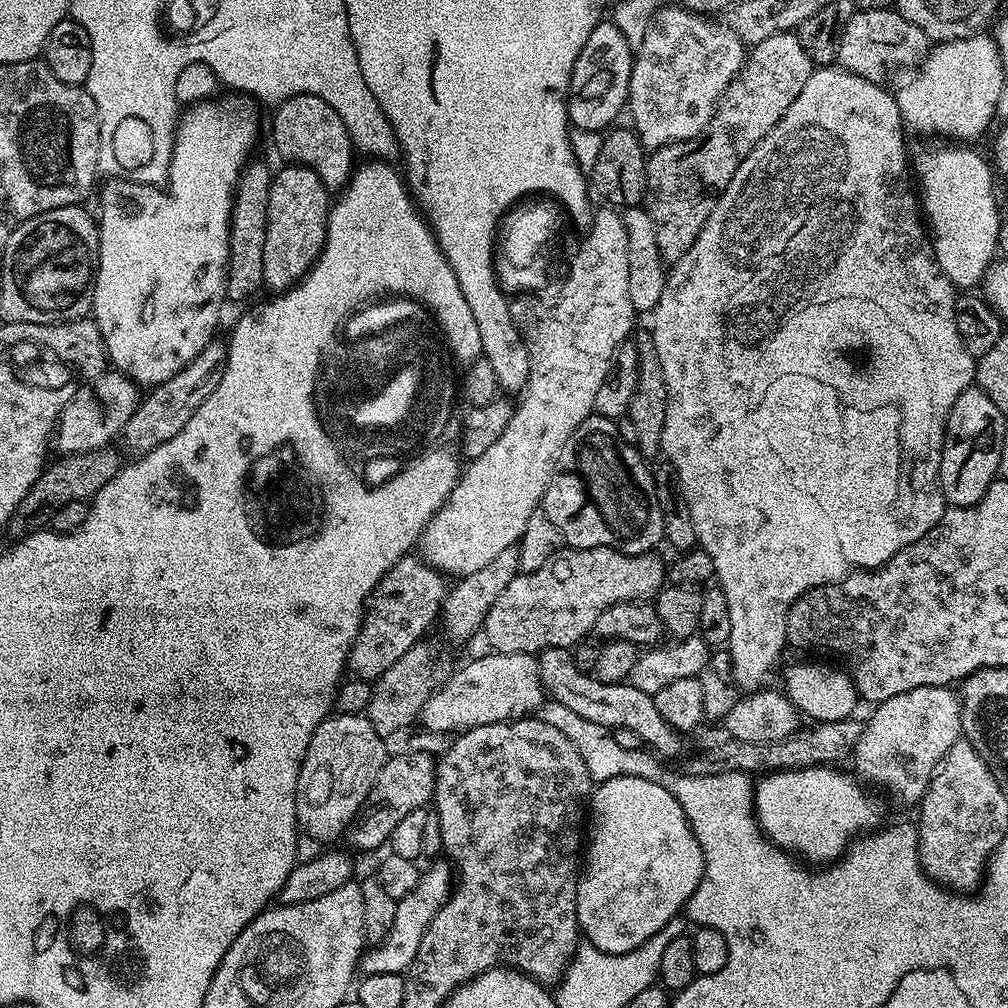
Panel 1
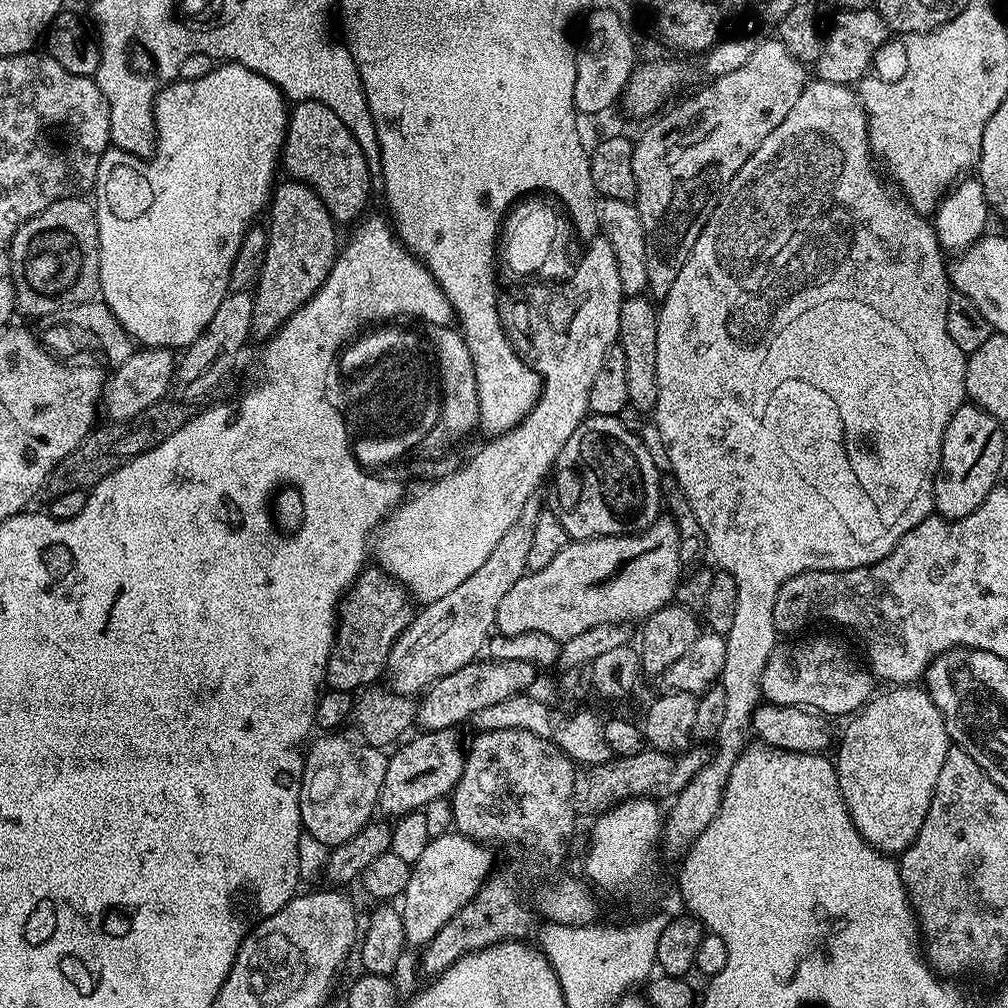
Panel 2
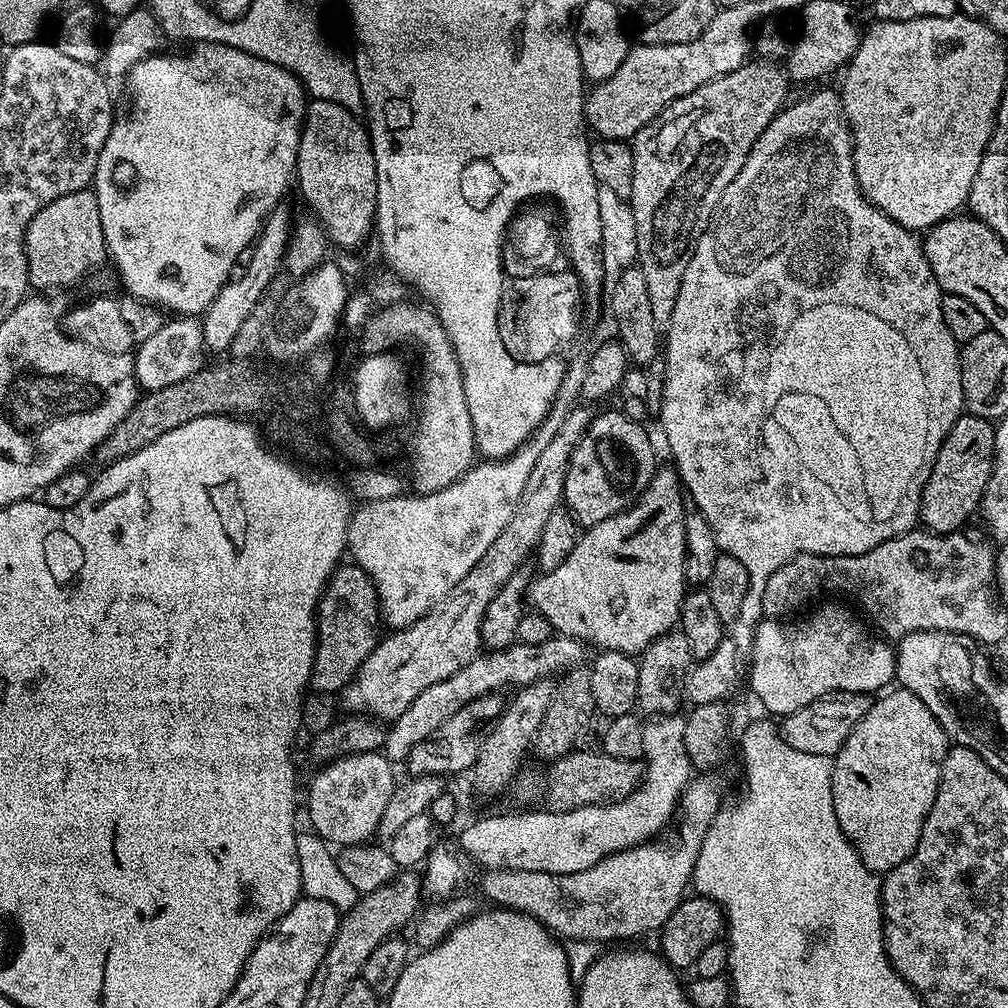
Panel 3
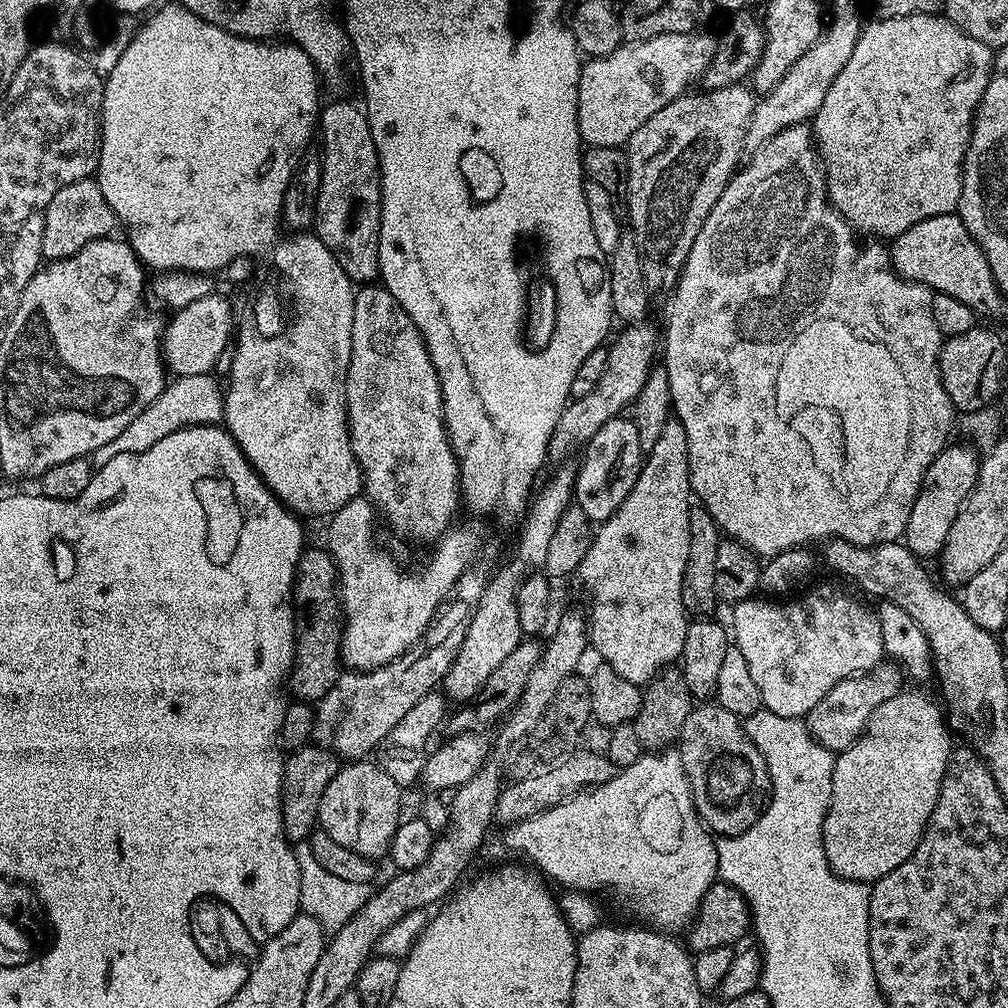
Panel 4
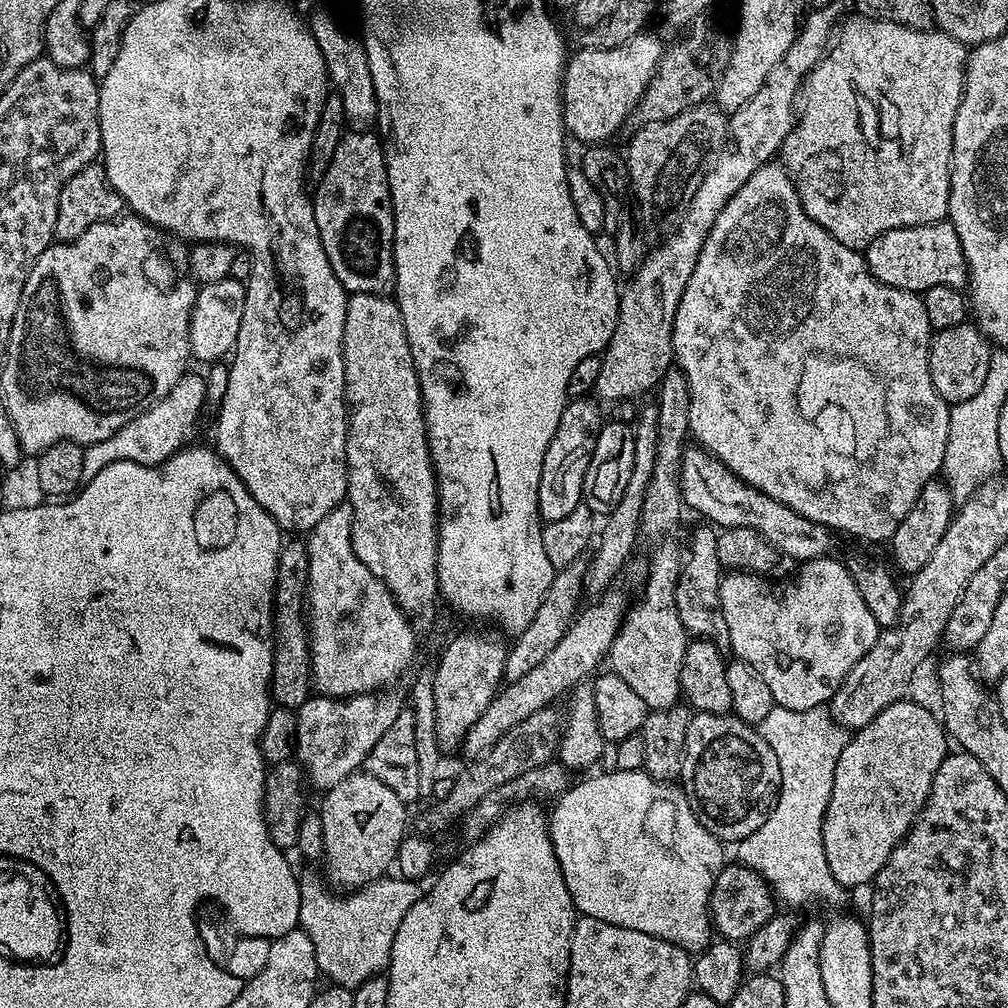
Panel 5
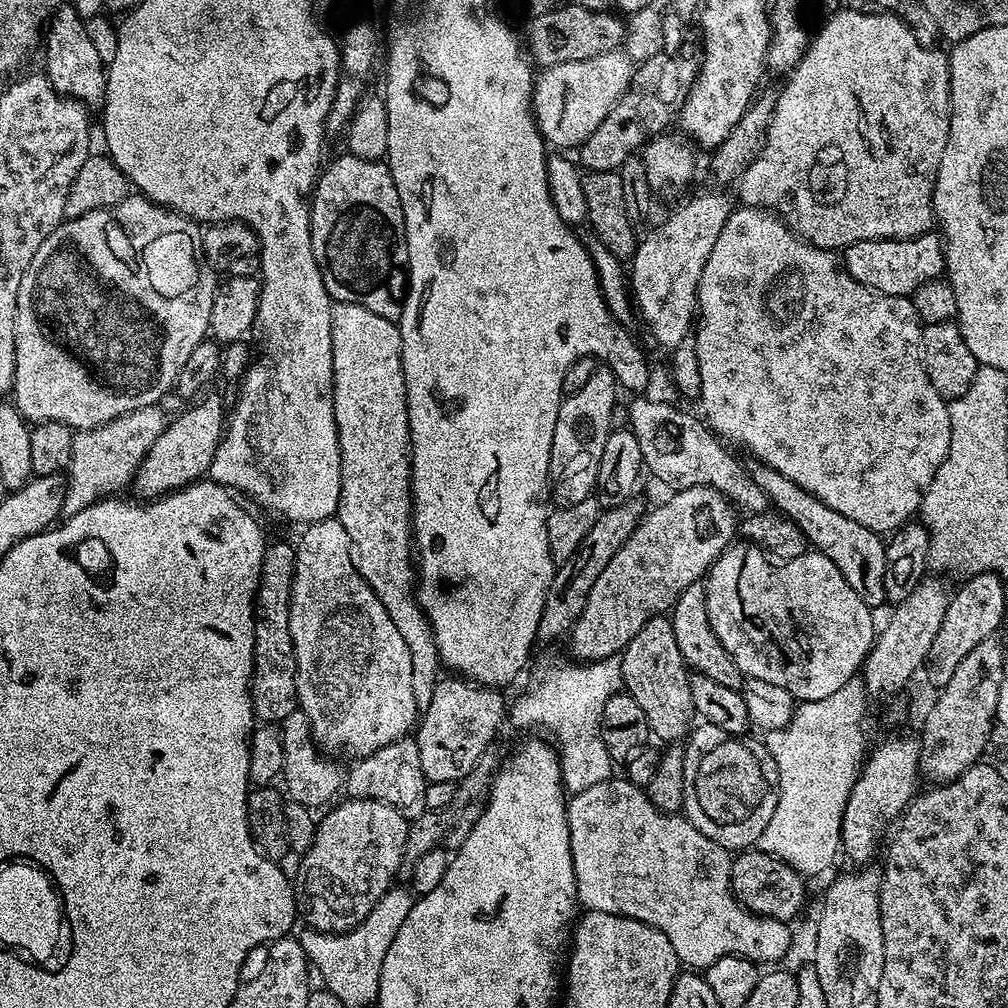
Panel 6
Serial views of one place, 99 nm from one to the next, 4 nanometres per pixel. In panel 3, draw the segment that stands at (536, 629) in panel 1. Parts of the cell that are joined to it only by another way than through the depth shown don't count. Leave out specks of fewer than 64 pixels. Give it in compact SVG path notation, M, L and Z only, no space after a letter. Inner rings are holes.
M667 466L657 467L656 472L653 473L648 485L644 487L643 492L636 497L634 503L625 508L623 512L614 514L610 518L606 518L602 522L591 525L581 535L580 541L574 546L574 550L570 550L570 554L562 562L562 566L558 566L554 570L537 575L531 581L527 599L530 601L537 613L548 619L550 626L561 636L572 636L576 640L583 640L591 642L593 640L600 650L607 650L609 652L627 652L629 654L639 654L644 649L649 648L654 641L660 636L665 636L667 632L673 631L680 622L680 607L684 601L684 594L686 591L686 581L684 578L684 553L686 552L686 530L684 529L684 497L685 493L682 491L680 482L680 474L675 467Z

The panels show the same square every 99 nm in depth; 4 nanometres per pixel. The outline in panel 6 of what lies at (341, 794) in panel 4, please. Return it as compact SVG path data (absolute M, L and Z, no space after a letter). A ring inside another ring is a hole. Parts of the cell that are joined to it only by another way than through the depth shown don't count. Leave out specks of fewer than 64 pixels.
M344 798L337 808L329 807L323 817L319 817L316 826L316 837L310 846L299 857L300 865L294 872L296 890L296 910L301 921L309 929L319 932L346 933L365 920L374 910L378 901L393 887L396 871L404 864L404 847L409 821L394 806L377 800L358 800Z

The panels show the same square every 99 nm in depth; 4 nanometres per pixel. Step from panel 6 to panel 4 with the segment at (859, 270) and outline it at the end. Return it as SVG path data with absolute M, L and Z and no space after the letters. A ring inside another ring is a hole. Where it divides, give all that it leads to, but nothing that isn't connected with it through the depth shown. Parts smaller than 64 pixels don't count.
M942 214L910 226L910 230L898 234L891 241L890 255L893 268L903 280L924 284L933 293L950 294L950 298L966 302L977 317L996 316L1006 304L1006 297L1000 293L1000 287L990 270L990 262L986 262L986 254L978 242L974 242L959 215Z

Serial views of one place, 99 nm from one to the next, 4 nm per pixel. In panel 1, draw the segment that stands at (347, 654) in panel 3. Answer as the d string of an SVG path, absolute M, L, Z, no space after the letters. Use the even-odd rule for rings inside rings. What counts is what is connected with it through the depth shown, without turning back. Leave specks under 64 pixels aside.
M409 554L401 558L386 575L380 579L374 593L376 605L369 607L360 623L354 646L348 655L347 671L357 680L375 682L379 680L406 650L425 639L428 627L437 623L444 607L444 598L450 591L445 573L439 572L423 559Z

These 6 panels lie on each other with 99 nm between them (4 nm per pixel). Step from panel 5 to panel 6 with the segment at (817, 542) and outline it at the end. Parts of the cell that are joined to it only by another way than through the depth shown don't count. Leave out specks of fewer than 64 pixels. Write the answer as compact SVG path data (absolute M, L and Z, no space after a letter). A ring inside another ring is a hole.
M636 398L628 404L629 414L630 414L630 431L634 433L634 435L638 438L638 446L642 450L642 458L644 459L643 467L645 469L648 468L652 471L652 476L656 480L661 480L662 483L668 487L668 490L679 490L682 488L689 488L690 486L698 486L699 484L708 484L714 490L718 490L727 500L731 500L733 505L741 513L751 514L753 512L767 512L770 508L770 501L768 499L768 495L766 495L762 490L758 490L758 482L754 482L754 478L750 478L750 474L748 473L747 467L742 463L739 464L738 461L735 460L734 457L731 456L730 453L727 452L724 447L726 447L725 441L721 439L721 437L717 436L715 432L712 431L711 428L708 427L707 423L699 415L691 416L688 412L683 412L680 408L675 408L672 404L667 404L664 400L640 400L644 398Z

